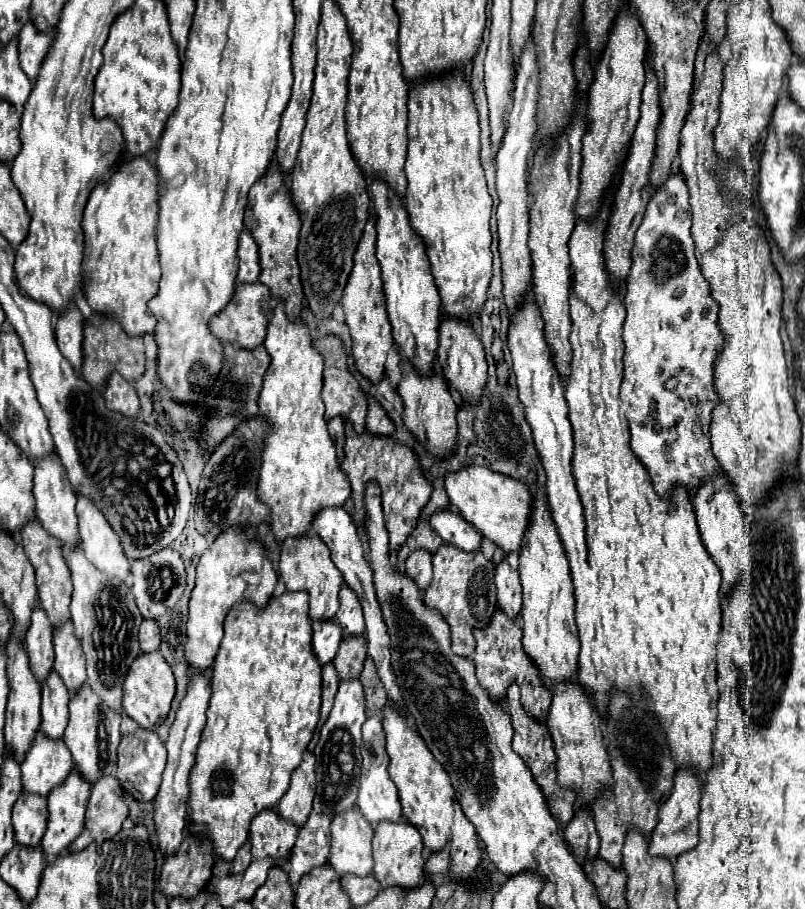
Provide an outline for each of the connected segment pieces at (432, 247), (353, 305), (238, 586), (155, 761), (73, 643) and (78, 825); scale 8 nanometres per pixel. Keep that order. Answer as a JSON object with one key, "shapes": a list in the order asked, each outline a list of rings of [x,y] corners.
{"shapes":[[[[450,72],[414,84],[408,98],[406,210],[410,226],[422,238],[430,260],[430,270],[442,300],[440,314],[468,322],[480,316],[492,278],[492,198],[478,154],[480,126],[466,76]]],[[[370,220],[364,228],[362,240],[354,254],[354,268],[348,278],[348,284],[344,288],[342,306],[344,306],[344,318],[350,328],[352,336],[352,356],[358,372],[368,378],[372,384],[380,382],[384,378],[384,362],[388,356],[388,350],[392,346],[392,328],[386,316],[384,308],[384,292],[382,292],[382,278],[380,278],[380,264],[376,260],[376,222]]],[[[228,528],[218,536],[198,562],[196,586],[190,596],[190,612],[186,622],[186,644],[184,660],[188,668],[204,672],[212,666],[218,646],[224,636],[224,618],[236,602],[248,600],[256,608],[264,608],[276,586],[276,572],[266,558],[266,550],[258,540],[248,540],[246,532]]],[[[138,728],[136,732],[122,736],[122,742],[118,746],[118,772],[116,772],[116,778],[120,780],[122,788],[128,794],[134,796],[134,800],[138,800],[138,802],[154,800],[154,796],[160,788],[164,766],[166,766],[166,746],[158,738],[156,732]]],[[[72,622],[54,628],[54,652],[56,652],[54,670],[62,676],[66,688],[74,692],[86,682],[86,666],[80,640],[76,640],[76,634],[72,632]]],[[[74,766],[72,774],[68,774],[68,780],[52,788],[52,792],[48,794],[50,816],[48,816],[46,834],[42,838],[42,850],[48,860],[54,860],[60,852],[64,852],[80,836],[84,828],[84,812],[86,812],[86,802],[90,798],[90,788],[92,784],[88,784],[88,780],[80,780],[80,776],[76,776],[76,766]]]]}

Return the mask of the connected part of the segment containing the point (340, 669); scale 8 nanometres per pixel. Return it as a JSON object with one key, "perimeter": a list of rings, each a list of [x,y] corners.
{"perimeter":[[[344,638],[340,642],[340,648],[336,652],[336,658],[332,660],[338,680],[352,680],[358,678],[362,672],[362,664],[366,658],[366,640],[354,640],[354,638]]]}

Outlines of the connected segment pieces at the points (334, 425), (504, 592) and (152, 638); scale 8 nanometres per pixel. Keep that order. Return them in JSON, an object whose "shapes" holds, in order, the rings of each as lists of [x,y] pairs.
{"shapes":[[[[332,418],[328,422],[328,434],[332,436],[332,440],[336,444],[336,452],[342,450],[342,446],[344,446],[344,422],[342,422],[342,418]]],[[[504,560],[496,568],[496,598],[498,598],[498,610],[502,610],[508,618],[518,618],[520,606],[522,606],[522,588],[520,588],[520,578],[518,572],[508,566]]],[[[144,620],[140,624],[140,650],[154,652],[160,646],[160,628],[156,620]]]]}

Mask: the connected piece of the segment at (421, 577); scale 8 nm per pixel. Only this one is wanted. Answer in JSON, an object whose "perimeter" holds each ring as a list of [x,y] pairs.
{"perimeter":[[[418,550],[418,552],[412,552],[406,560],[406,576],[410,576],[418,590],[424,592],[428,588],[428,584],[432,582],[432,562],[430,562],[430,554],[426,550]]]}

